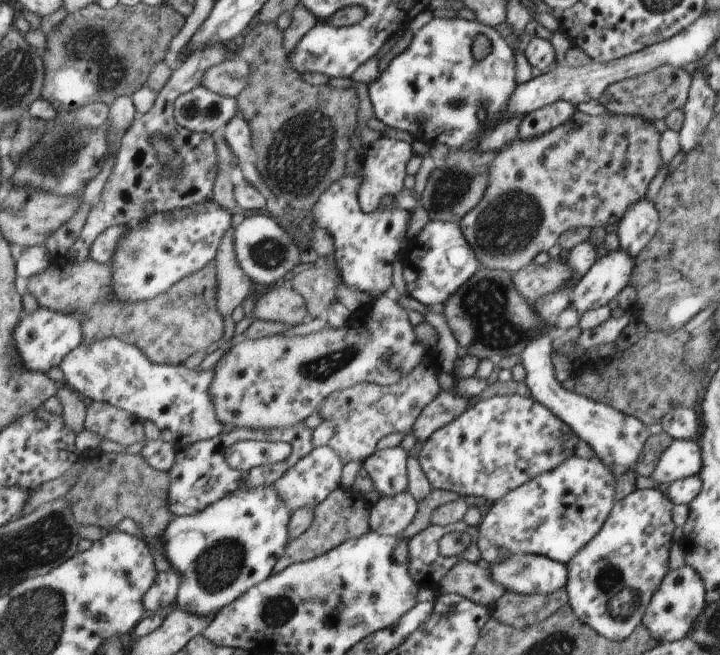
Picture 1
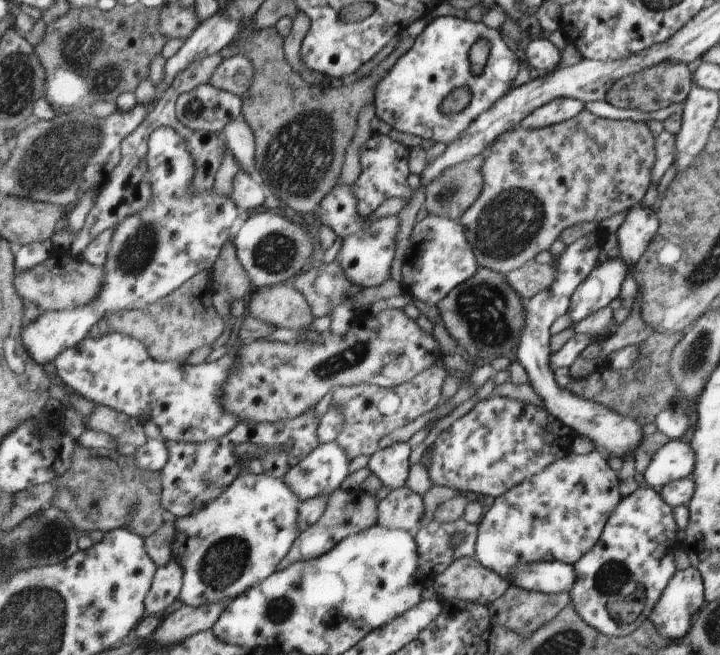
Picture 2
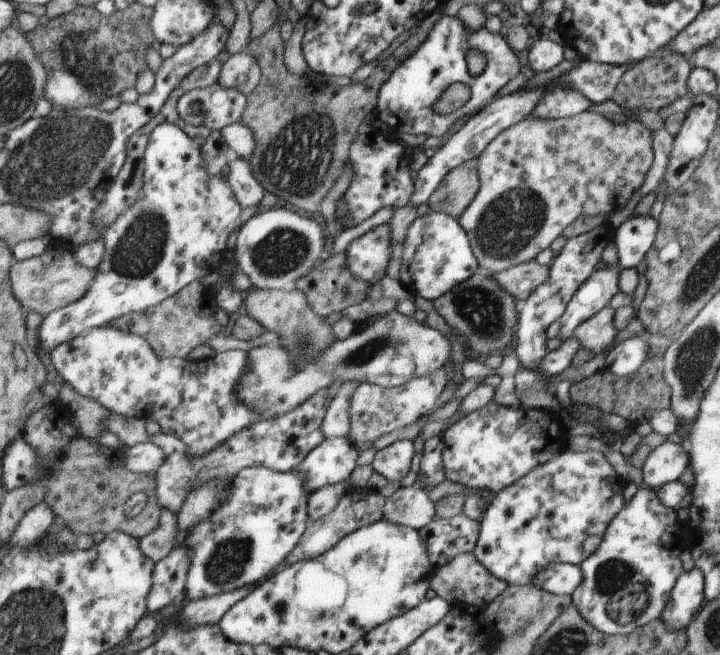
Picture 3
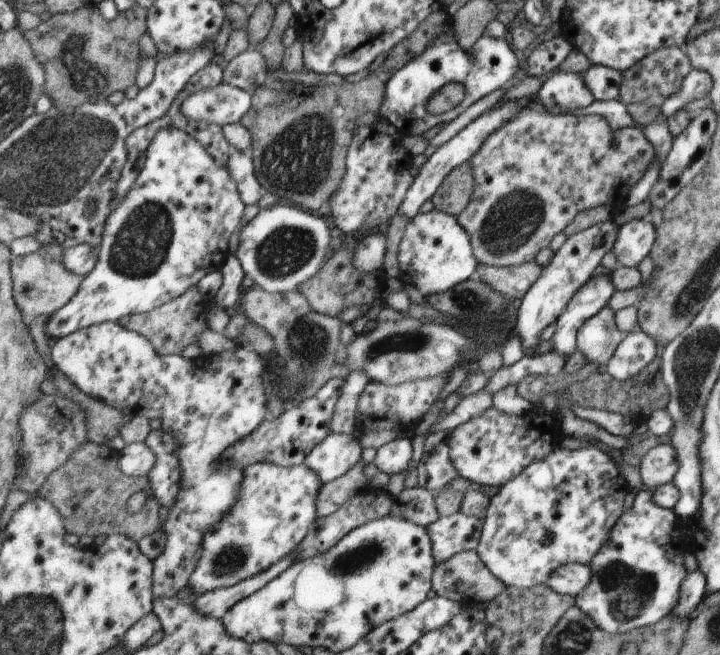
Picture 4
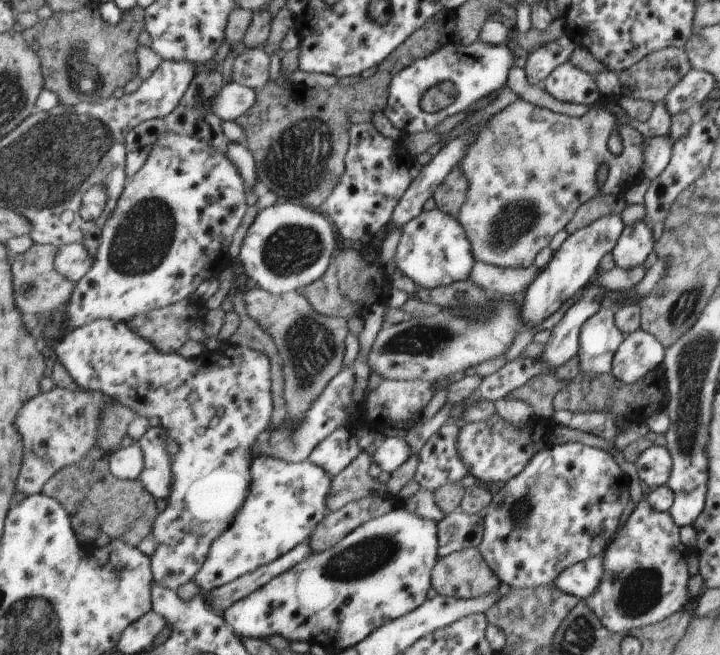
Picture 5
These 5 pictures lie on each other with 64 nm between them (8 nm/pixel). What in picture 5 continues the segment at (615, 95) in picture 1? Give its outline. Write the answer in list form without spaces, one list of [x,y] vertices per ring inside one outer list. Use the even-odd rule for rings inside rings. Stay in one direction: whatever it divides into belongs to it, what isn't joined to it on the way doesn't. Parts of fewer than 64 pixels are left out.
[[[669,47],[652,52],[620,74],[621,92],[624,96],[636,98],[636,100],[648,100],[656,104],[668,95],[672,86],[678,84],[680,78],[684,78],[691,68],[684,47]]]

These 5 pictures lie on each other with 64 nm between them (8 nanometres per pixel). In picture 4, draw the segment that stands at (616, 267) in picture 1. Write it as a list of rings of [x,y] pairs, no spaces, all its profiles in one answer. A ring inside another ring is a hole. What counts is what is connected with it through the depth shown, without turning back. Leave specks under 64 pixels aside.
[[[602,271],[582,288],[568,304],[566,311],[555,322],[551,352],[572,356],[577,350],[577,334],[580,326],[607,306],[616,288],[610,282],[609,271]]]

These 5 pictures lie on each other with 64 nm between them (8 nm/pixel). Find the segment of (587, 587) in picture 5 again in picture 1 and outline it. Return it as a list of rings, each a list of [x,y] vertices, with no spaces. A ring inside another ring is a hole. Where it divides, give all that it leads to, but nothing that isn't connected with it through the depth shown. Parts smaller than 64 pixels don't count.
[[[516,554],[488,567],[496,584],[519,594],[552,594],[568,584],[568,566],[546,556]]]

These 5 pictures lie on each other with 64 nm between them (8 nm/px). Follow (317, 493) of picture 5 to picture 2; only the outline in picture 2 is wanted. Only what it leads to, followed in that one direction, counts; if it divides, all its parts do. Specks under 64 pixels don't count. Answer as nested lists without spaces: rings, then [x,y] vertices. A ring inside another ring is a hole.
[[[247,469],[242,476],[202,511],[176,521],[178,536],[174,544],[174,555],[180,558],[186,570],[185,586],[181,600],[188,606],[210,606],[214,602],[230,602],[263,584],[279,571],[280,564],[294,548],[296,540],[303,533],[298,520],[303,501],[300,494],[286,482],[286,478],[276,478],[266,474],[254,474]]]

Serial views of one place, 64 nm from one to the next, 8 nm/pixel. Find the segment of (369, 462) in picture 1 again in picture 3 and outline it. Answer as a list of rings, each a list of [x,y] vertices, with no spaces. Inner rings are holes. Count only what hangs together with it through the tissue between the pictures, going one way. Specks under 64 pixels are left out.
[[[398,440],[376,452],[372,468],[388,481],[401,482],[408,474],[414,456],[413,442]]]

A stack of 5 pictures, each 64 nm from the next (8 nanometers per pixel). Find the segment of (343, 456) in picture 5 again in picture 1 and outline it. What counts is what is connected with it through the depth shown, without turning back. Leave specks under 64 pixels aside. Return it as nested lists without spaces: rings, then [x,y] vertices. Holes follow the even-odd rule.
[[[332,446],[316,447],[314,452],[306,456],[297,466],[294,466],[287,474],[276,482],[276,488],[280,490],[282,500],[290,506],[292,513],[300,508],[314,508],[322,505],[335,489],[340,487],[342,469],[344,464],[338,456],[338,452],[332,450]]]

